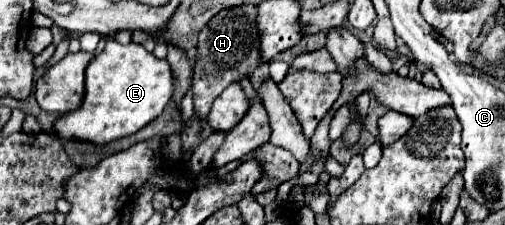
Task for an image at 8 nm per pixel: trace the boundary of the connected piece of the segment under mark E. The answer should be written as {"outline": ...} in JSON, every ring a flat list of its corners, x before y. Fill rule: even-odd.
{"outline":[[109,39,105,49,91,59,85,69,83,105,71,113,61,113,53,123,51,133,65,141,87,141,107,145,131,133,137,133,165,109,173,95,173,75,167,61,153,57,143,45,119,45]]}

